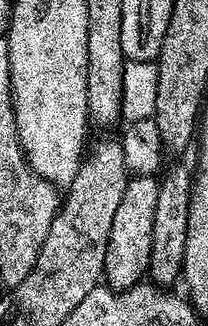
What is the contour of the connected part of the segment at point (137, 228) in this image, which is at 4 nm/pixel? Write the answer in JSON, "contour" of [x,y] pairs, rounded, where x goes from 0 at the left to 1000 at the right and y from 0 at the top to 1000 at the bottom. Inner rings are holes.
{"contour":[[[635,540],[587,589],[587,613],[548,660],[548,687],[529,687],[529,736],[510,748],[510,810],[495,862],[538,890],[620,890],[697,862],[721,810],[721,724],[740,712],[740,635],[760,613],[764,555],[736,540]]]}

